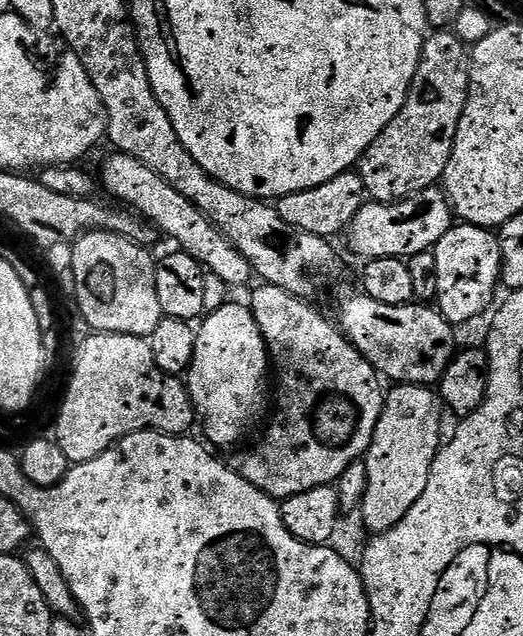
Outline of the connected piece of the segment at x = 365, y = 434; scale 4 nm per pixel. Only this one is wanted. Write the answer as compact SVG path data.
M261 285L258 286L258 288L258 291L253 295L251 310L265 338L265 348L269 351L269 358L272 366L275 368L275 379L277 375L277 416L270 421L269 428L266 429L265 436L258 441L257 447L251 448L250 451L243 452L242 455L235 456L234 459L231 459L231 466L234 471L239 473L239 477L251 481L251 485L255 485L263 493L267 493L273 499L280 501L282 499L295 497L299 493L307 493L307 489L327 487L336 484L341 474L343 474L351 464L364 460L365 452L368 451L369 446L373 444L375 425L381 416L381 408L385 406L385 395L383 394L383 390L381 391L382 380L379 378L377 368L370 365L370 363L353 348L353 344L345 338L334 320L332 323L331 320L324 319L324 317L312 307L312 302L287 293L287 289L279 289L278 287L271 287L268 285Z

